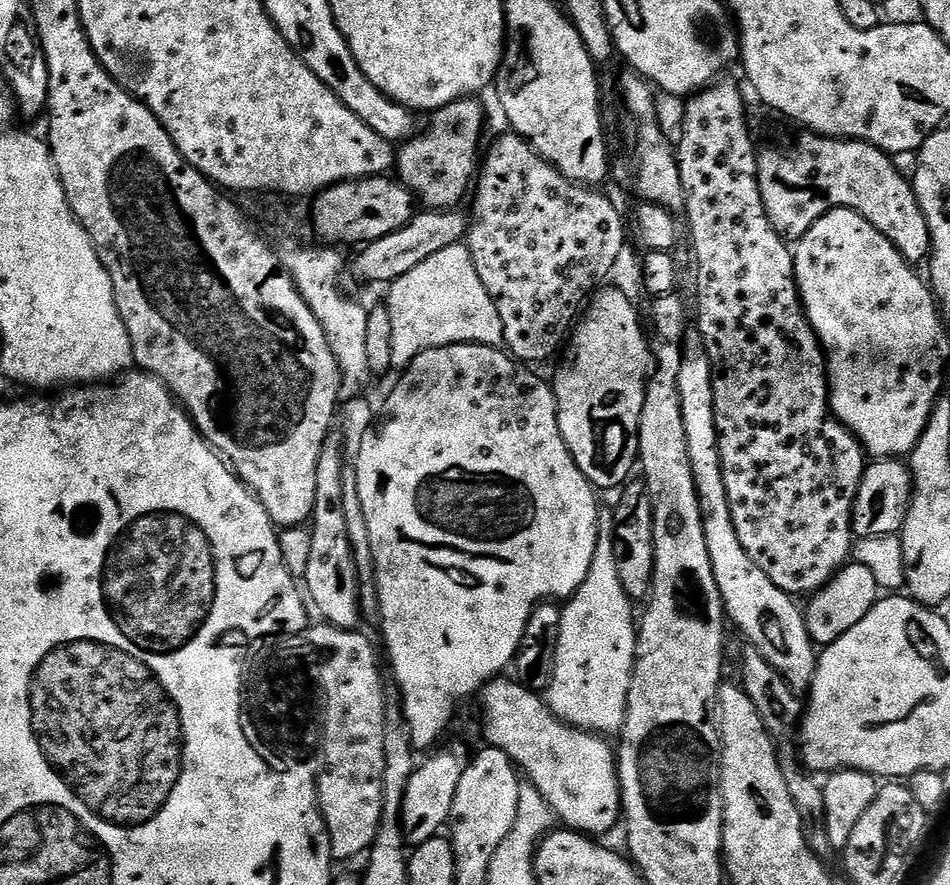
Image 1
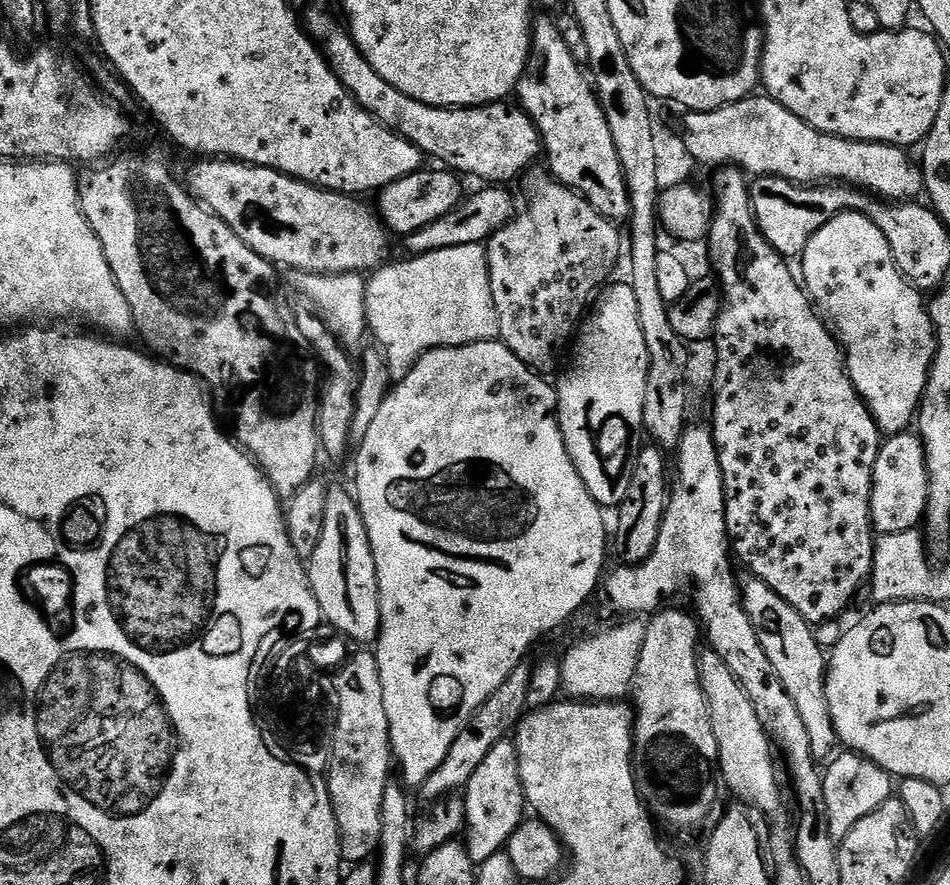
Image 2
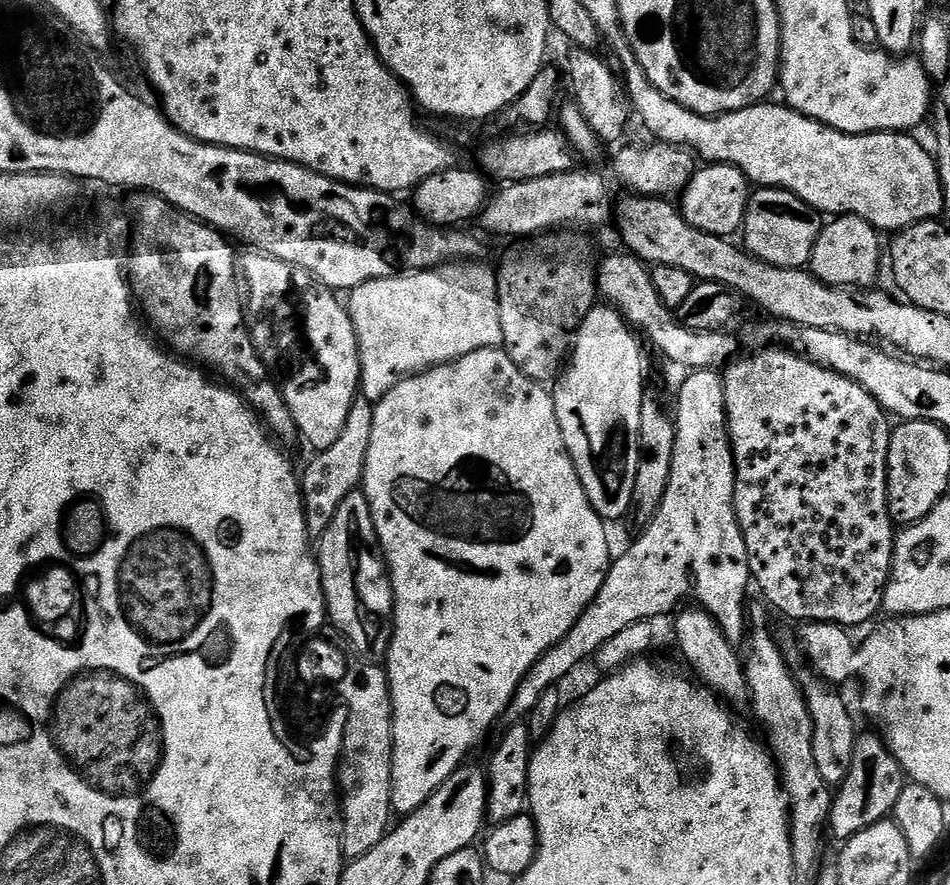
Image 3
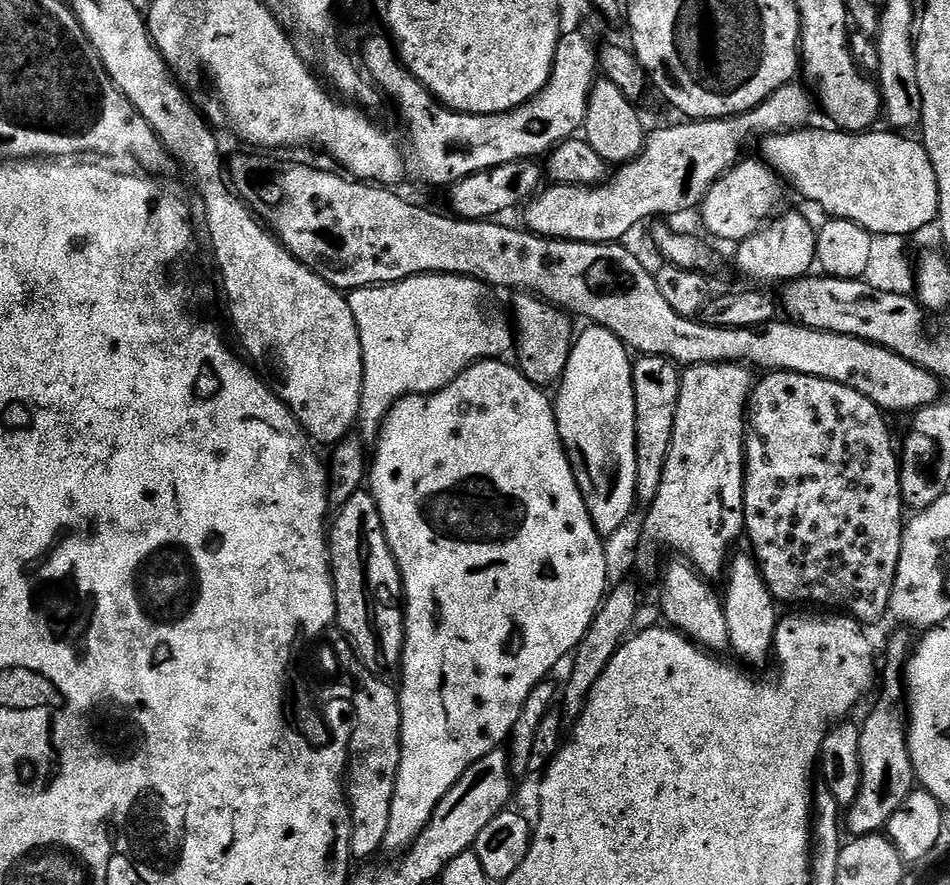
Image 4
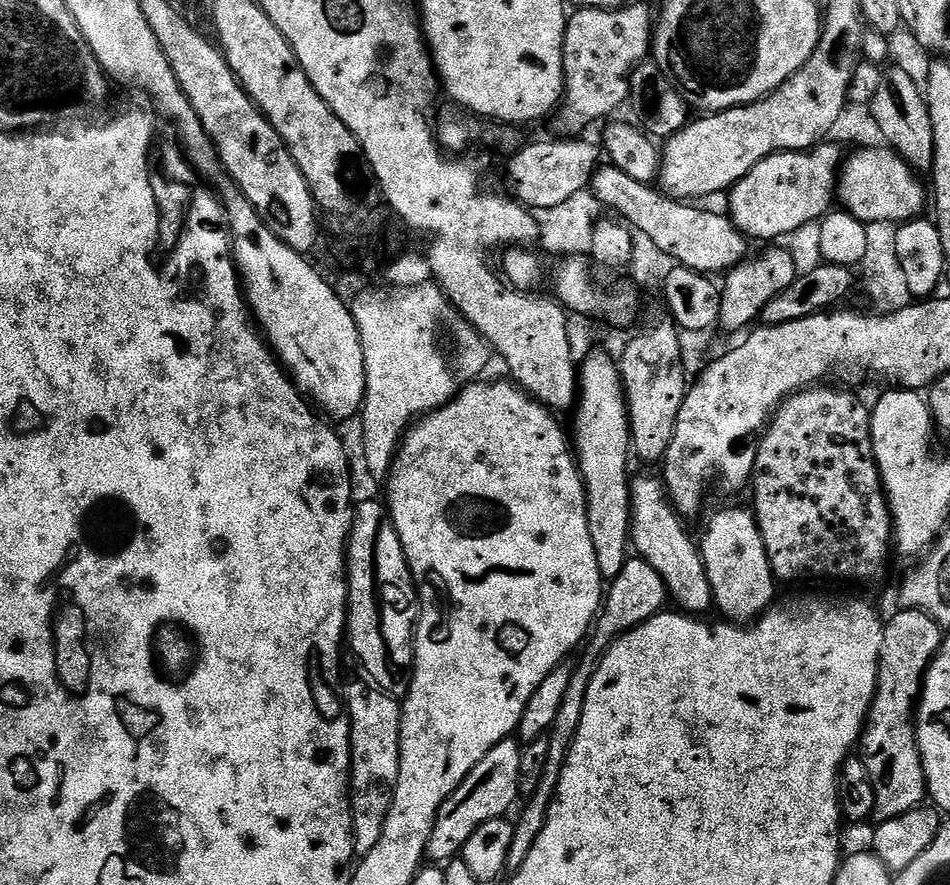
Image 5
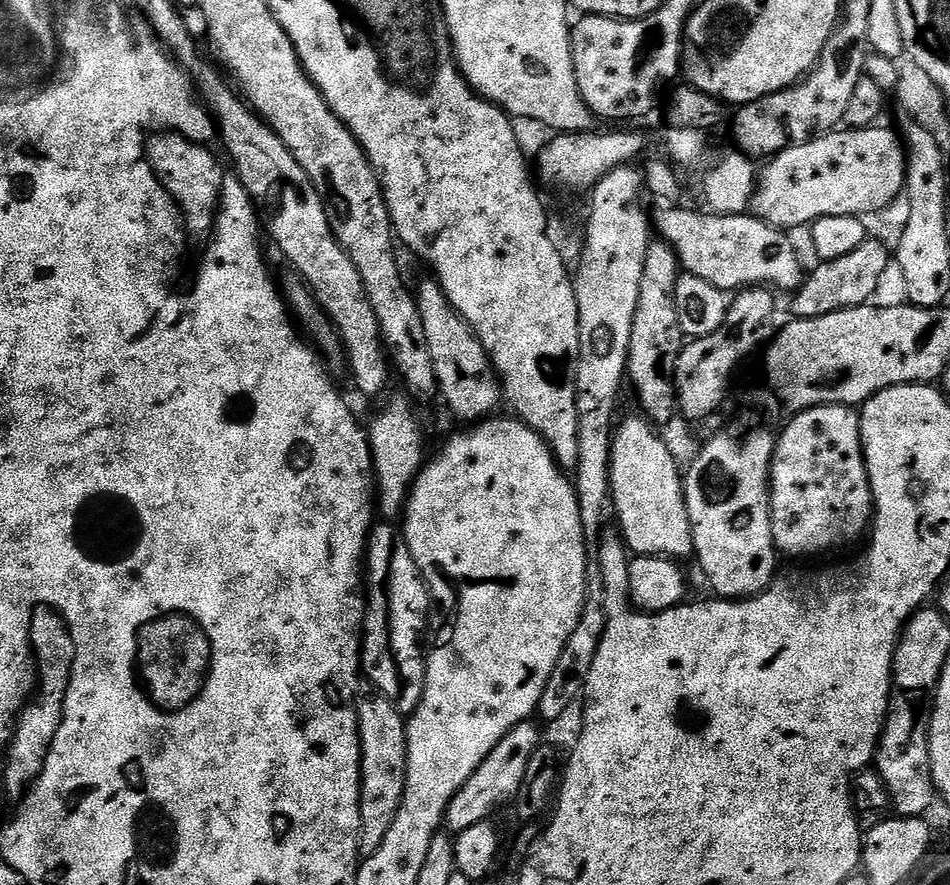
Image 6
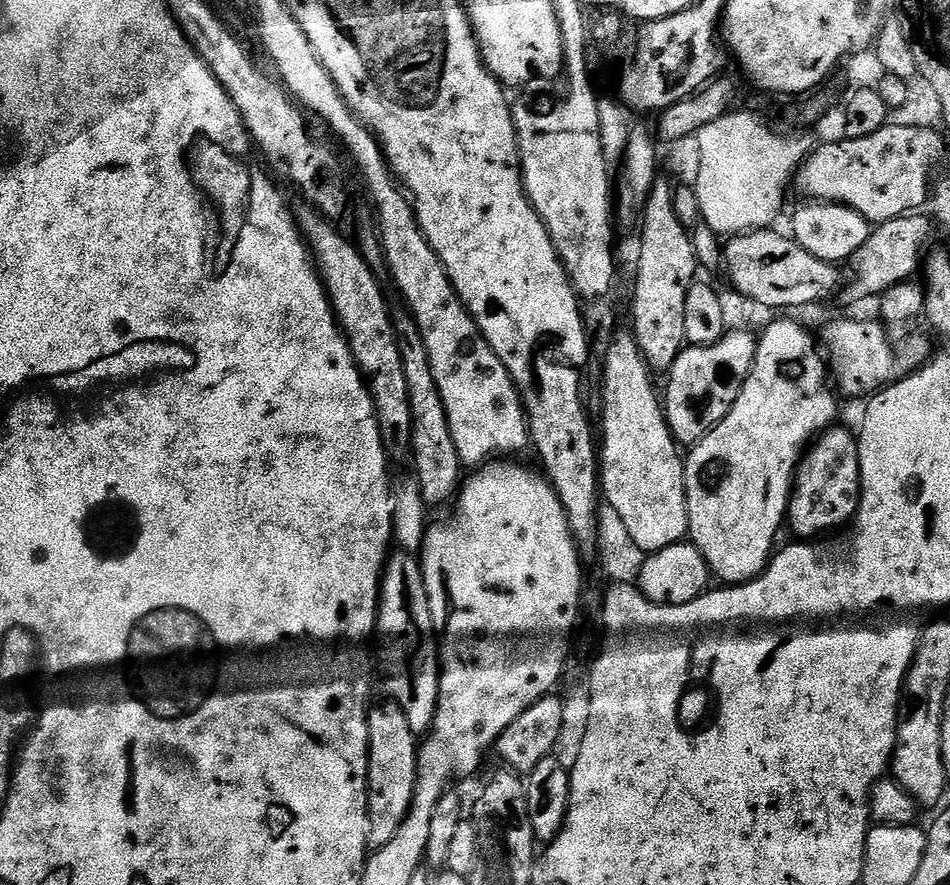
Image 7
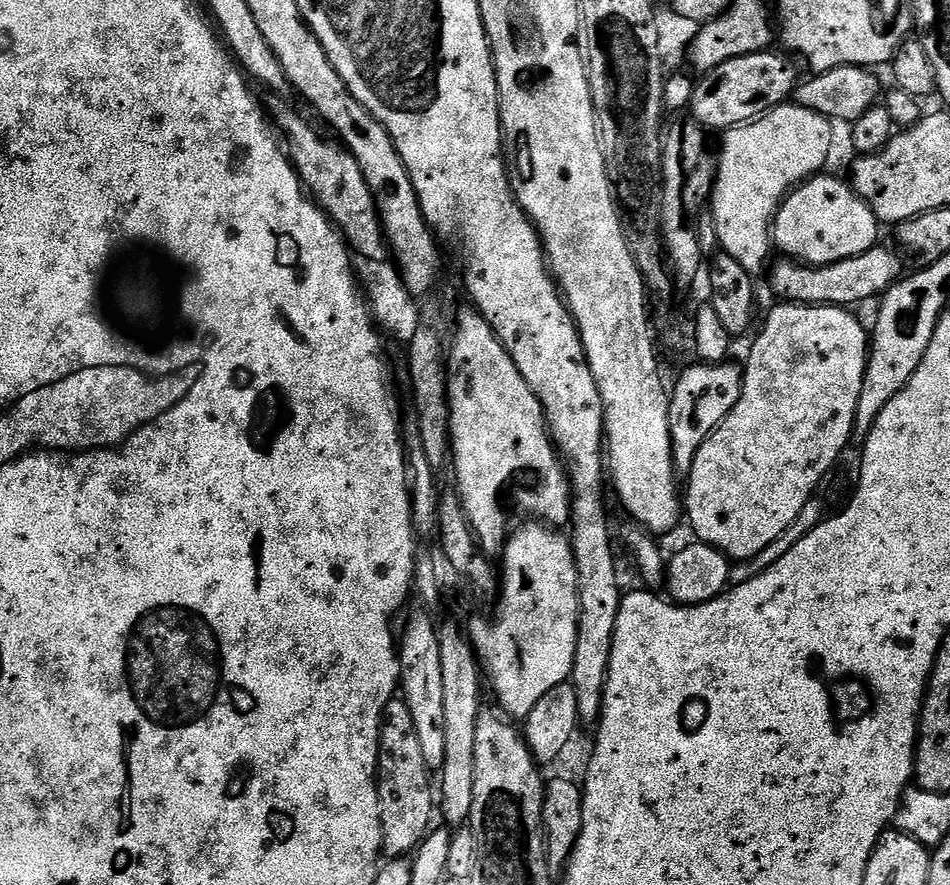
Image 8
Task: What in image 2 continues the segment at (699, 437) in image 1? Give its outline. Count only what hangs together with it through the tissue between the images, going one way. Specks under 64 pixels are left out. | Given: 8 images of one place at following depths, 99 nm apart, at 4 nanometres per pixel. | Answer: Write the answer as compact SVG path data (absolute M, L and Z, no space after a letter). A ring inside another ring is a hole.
M745 579L742 595L746 614L750 614L754 630L758 630L758 642L762 642L766 658L770 658L774 670L778 670L778 678L782 678L786 694L790 694L794 706L798 706L798 714L802 714L802 722L806 722L806 730L810 730L810 750L814 750L817 761L827 761L837 751L838 741L836 727L830 718L830 702L826 698L826 652L816 638L813 625L807 624L790 602L778 598L766 582Z

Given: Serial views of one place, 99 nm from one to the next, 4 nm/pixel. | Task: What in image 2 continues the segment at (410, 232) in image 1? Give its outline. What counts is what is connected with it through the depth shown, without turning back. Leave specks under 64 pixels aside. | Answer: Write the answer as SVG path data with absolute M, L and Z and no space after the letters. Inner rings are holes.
M484 186L481 192L476 192L472 197L461 199L460 204L450 214L438 218L438 222L430 222L422 230L407 237L409 253L433 252L434 250L450 250L450 246L470 246L471 244L484 244L493 232L502 230L518 211L518 200L507 191L504 186Z

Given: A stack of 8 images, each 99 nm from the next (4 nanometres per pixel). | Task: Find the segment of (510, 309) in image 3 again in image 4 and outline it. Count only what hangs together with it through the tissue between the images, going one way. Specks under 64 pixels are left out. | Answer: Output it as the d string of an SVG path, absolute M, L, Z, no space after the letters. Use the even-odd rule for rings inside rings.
M531 294L517 295L512 304L514 317L514 356L517 356L520 373L530 382L541 386L555 385L566 370L566 362L572 353L574 331L573 317L562 308L555 308L547 300Z

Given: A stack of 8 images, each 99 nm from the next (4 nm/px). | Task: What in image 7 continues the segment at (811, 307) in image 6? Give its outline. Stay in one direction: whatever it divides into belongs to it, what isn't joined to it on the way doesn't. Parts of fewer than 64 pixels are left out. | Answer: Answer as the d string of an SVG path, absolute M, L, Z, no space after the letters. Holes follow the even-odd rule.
M909 214L906 216L899 216L896 220L887 220L885 224L875 225L869 231L866 242L859 250L852 255L850 267L852 267L852 277L847 277L846 283L842 288L843 303L848 305L857 302L860 298L867 295L878 295L883 297L884 293L891 290L894 285L902 284L913 279L912 276L921 271L922 268L922 252L920 256L920 247L924 244L924 239L931 234L934 229L934 221L931 215L925 214Z

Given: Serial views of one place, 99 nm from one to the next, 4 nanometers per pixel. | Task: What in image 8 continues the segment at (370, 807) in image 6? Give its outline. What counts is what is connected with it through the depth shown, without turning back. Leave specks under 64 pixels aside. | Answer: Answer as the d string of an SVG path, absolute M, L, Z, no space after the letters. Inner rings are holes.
M394 698L384 707L376 767L376 789L382 818L382 852L389 861L411 857L433 827L434 784L428 781L428 776L430 770L426 766L426 758L422 758L410 706L406 706L402 698Z

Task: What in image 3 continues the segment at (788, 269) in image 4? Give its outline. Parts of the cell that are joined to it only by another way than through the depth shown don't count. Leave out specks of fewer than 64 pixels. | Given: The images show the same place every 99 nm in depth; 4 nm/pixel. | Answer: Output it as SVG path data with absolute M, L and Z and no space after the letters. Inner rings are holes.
M757 187L749 195L742 225L743 247L756 259L775 268L804 268L811 261L816 240L822 231L821 213L785 188Z

